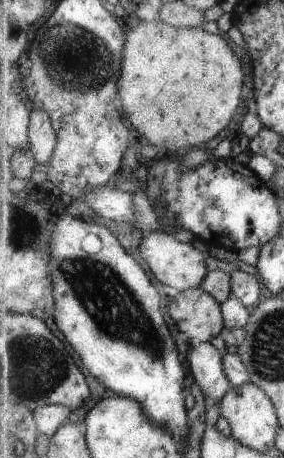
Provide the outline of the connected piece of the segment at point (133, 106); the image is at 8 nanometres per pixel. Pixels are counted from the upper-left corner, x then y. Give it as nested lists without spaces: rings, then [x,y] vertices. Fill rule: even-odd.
[[[160,19],[140,22],[127,33],[123,73],[120,95],[126,103],[124,115],[146,135],[146,139],[174,153],[200,147],[218,137],[240,113],[236,109],[242,103],[244,63],[228,39],[212,35],[204,28],[179,28]]]

